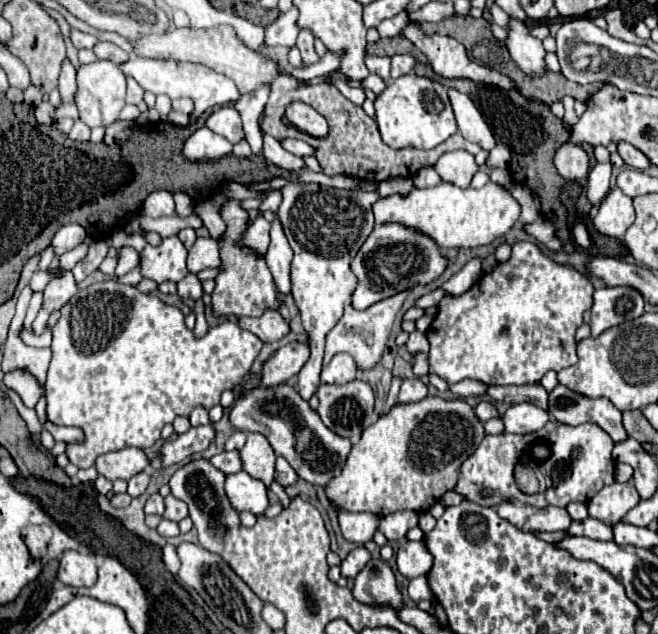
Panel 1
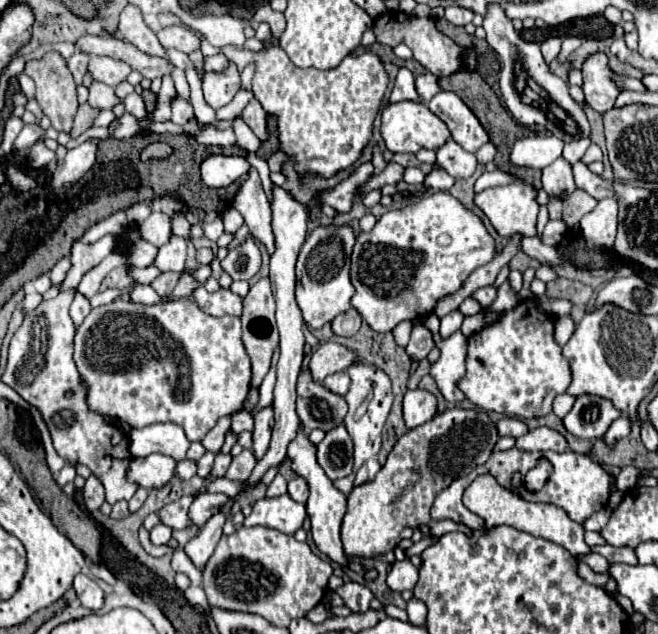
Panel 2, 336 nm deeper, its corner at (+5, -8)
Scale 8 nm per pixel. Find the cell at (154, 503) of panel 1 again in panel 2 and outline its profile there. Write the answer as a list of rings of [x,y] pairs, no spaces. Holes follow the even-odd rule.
[[[181,497],[173,503],[167,503],[163,505],[157,515],[161,519],[161,523],[165,523],[167,527],[171,529],[185,529],[189,527],[189,517],[187,517],[187,509],[189,509],[189,503],[193,501],[193,497]]]

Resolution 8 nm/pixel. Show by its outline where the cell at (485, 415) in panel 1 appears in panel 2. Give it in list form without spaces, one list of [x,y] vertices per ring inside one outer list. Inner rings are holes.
[[[505,417],[505,419],[497,421],[497,431],[499,431],[499,435],[517,437],[517,435],[525,435],[527,425],[525,425],[521,419],[515,419],[515,417]]]

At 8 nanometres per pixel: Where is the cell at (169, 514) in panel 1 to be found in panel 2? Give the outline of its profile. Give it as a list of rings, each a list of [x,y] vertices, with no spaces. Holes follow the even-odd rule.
[[[203,493],[203,495],[197,495],[189,507],[189,519],[193,525],[197,527],[203,527],[205,521],[209,519],[209,515],[213,515],[213,511],[217,511],[217,507],[221,503],[227,501],[227,495],[223,493]]]

